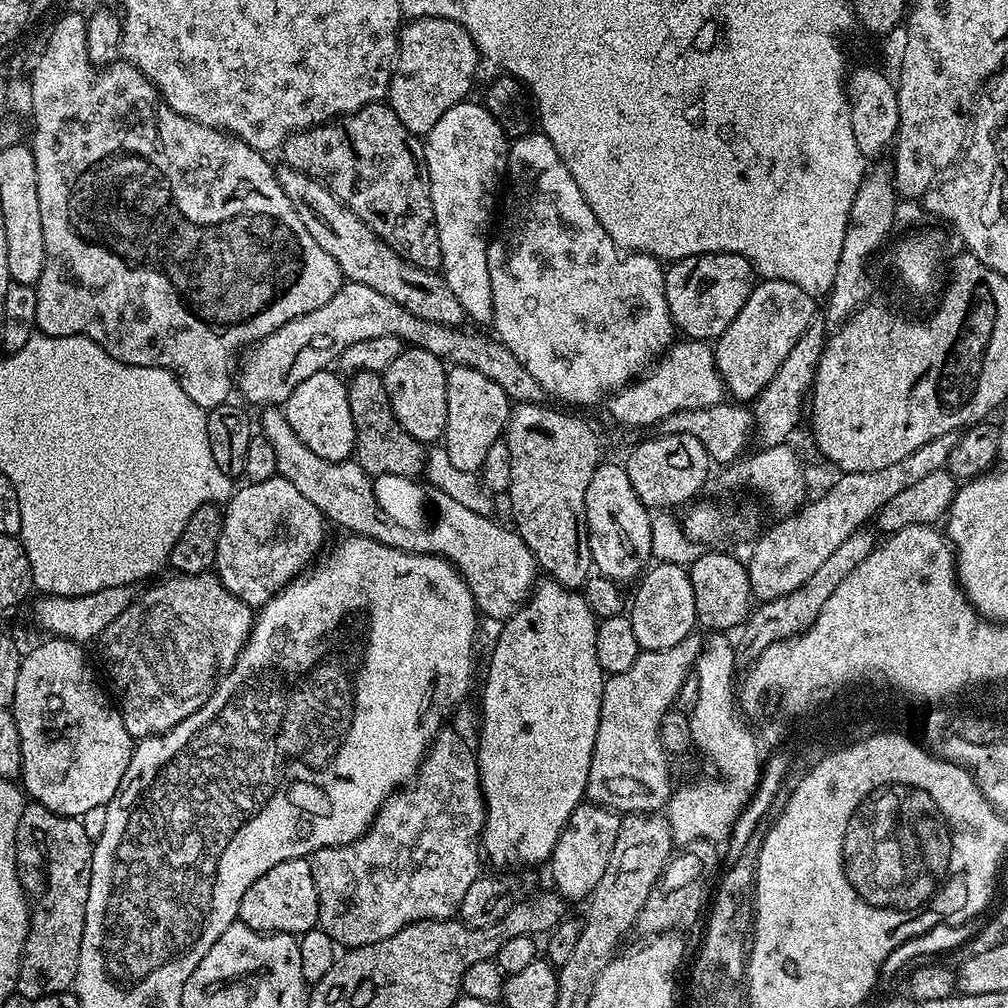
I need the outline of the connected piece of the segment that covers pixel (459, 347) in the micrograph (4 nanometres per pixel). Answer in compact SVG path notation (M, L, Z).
M351 282L341 283L338 294L326 302L326 306L318 306L318 310L310 310L310 314L302 314L284 324L274 334L259 341L247 353L244 369L238 372L238 392L241 392L252 404L259 406L280 406L290 398L290 394L298 386L298 382L306 382L310 374L318 374L337 361L354 342L366 338L382 338L397 336L405 345L413 348L424 348L452 366L478 370L478 374L486 374L490 382L498 382L509 401L516 404L543 404L546 393L538 381L510 354L510 350L495 335L483 336L483 331L467 332L467 327L453 326L430 322L420 318L418 314L410 314L398 302L386 298L386 294L378 294L378 290L370 290L370 286L362 286Z

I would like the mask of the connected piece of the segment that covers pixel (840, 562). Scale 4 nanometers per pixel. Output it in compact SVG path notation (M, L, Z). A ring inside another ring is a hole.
M865 526L854 534L850 534L850 538L846 538L846 542L842 542L842 546L838 546L838 550L834 550L834 554L830 554L830 558L826 558L826 562L822 562L822 566L818 566L814 578L807 580L798 590L786 596L780 596L777 600L770 600L759 605L760 613L758 613L758 608L755 613L756 621L754 621L754 616L751 624L753 623L752 628L756 631L756 640L760 646L767 645L773 639L774 634L780 638L796 638L811 629L822 606L826 606L826 602L834 594L834 590L838 590L838 582L842 582L842 578L846 578L846 574L850 574L850 570L854 570L854 566L858 566L858 562L865 560L876 547L878 536L875 531L872 533L870 529L871 527Z

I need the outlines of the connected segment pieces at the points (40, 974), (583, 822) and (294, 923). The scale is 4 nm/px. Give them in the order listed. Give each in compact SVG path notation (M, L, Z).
M35 802L25 803L22 818L18 818L16 835L16 869L24 895L30 901L28 937L16 979L16 992L21 996L33 1000L69 991L75 985L78 954L82 950L82 934L86 926L86 898L90 894L93 847L94 841L86 838L86 830L79 818L63 816Z
M591 802L581 803L580 807L572 812L568 826L558 838L550 857L552 880L556 883L553 884L555 891L559 892L565 901L583 901L591 897L598 882L602 882L602 874L606 874L610 854L616 845L620 821L621 817L611 808L601 808Z
M304 858L278 862L278 866L266 870L266 874L262 874L262 878L258 878L254 881L250 886L250 890L246 890L246 894L242 894L242 902L238 906L239 923L250 926L255 932L303 934L317 927L319 918L320 907L318 906L318 890L314 886L312 865Z

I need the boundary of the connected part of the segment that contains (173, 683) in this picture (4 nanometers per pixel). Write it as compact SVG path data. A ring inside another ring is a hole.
M211 571L203 572L197 576L186 576L176 574L171 577L165 584L156 584L153 588L148 588L139 593L136 600L123 610L122 614L114 618L105 630L98 637L98 645L100 644L100 656L104 659L104 672L108 675L108 680L112 683L112 692L116 695L114 699L115 707L120 709L120 717L126 726L126 730L133 738L147 738L150 736L158 736L162 732L168 732L174 726L178 726L178 722L182 722L186 718L190 718L190 714L194 714L207 700L212 696L212 692L216 689L218 683L218 675L216 676L216 667L220 664L220 659L227 652L231 654L240 653L252 633L254 623L253 605L242 602L230 590L226 590L226 586L222 586L219 576Z

